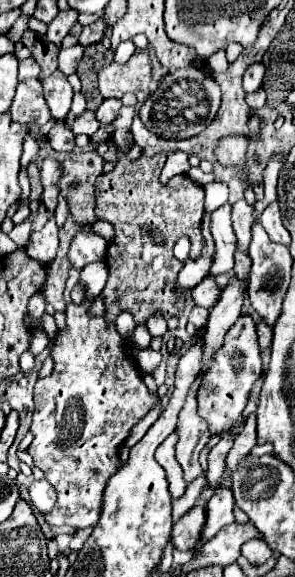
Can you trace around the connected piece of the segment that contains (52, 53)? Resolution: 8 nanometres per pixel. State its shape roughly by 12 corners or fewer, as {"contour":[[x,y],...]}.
{"contour":[[25,31],[23,45],[41,67],[39,79],[57,71],[59,49]]}

